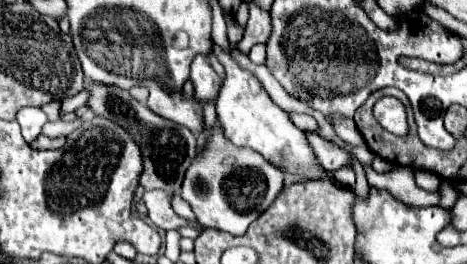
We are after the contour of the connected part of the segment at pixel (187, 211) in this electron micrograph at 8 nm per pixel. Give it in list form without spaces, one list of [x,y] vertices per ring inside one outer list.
[[[176,192],[174,196],[172,196],[172,208],[174,208],[174,212],[176,214],[180,214],[182,218],[190,218],[192,222],[194,222],[194,214],[192,214],[192,208],[180,198],[180,192]]]

